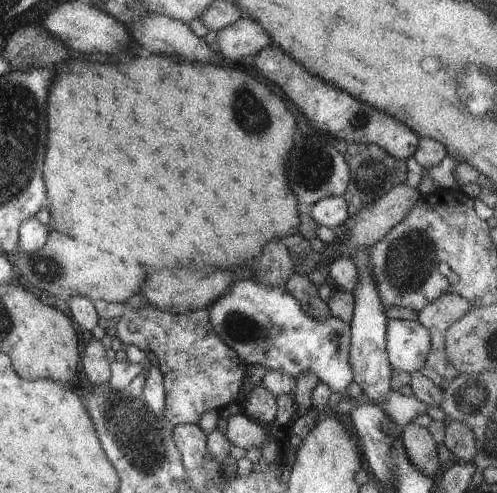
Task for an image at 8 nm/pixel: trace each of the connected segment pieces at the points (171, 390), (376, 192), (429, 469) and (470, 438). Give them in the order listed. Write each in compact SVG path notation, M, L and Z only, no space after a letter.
M149 304L124 312L115 324L115 334L123 344L133 344L146 354L155 356L158 369L162 374L162 385L165 391L162 417L174 427L181 423L195 423L207 410L218 411L230 402L236 401L246 365L239 357L213 332L208 321L207 309L197 309L184 313L168 313Z
M347 143L344 161L349 167L350 190L342 197L347 203L346 209L348 216L352 217L359 212L366 204L373 202L376 198L389 192L391 188L401 184L405 180L406 169L403 159L393 158L382 148L373 143Z
M409 421L401 428L400 441L410 464L426 477L433 477L442 469L442 464L437 458L435 442L425 427Z
M451 421L444 426L442 443L451 452L454 461L471 461L477 452L474 434L459 421Z

